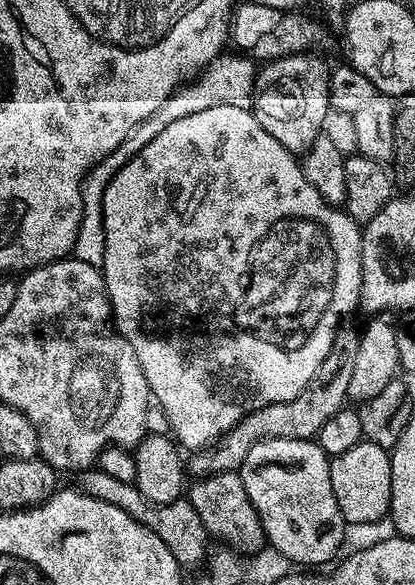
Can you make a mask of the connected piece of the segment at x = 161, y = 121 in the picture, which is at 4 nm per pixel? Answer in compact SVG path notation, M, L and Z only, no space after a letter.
M230 52L220 54L209 65L203 67L198 74L194 75L193 80L184 82L179 89L172 92L163 101L161 108L157 108L157 112L145 116L145 120L141 120L141 124L137 124L131 129L125 141L117 144L117 148L113 152L109 152L109 156L105 156L105 160L101 160L91 169L90 174L83 179L83 215L73 251L76 259L84 261L85 264L94 268L103 265L105 260L103 197L105 196L105 188L109 188L113 176L117 176L117 172L121 168L125 168L125 164L129 164L129 160L133 156L137 156L137 152L141 152L141 148L145 148L145 144L149 144L149 140L153 140L153 136L157 136L157 132L169 128L169 124L173 124L173 120L181 120L181 116L193 116L193 112L205 112L205 108L217 108L218 106L251 110L251 97L255 87L256 73L256 63L250 57L238 58L237 55L230 54Z

